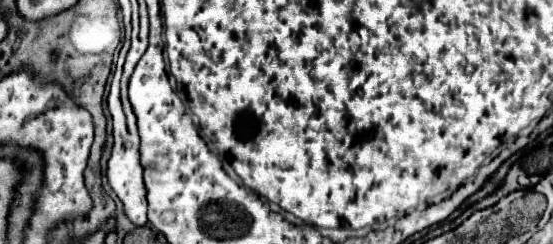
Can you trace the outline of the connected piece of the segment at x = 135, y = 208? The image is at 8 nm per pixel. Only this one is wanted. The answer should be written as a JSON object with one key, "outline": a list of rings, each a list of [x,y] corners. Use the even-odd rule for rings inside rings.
{"outline":[[[127,43],[123,45],[121,53],[119,53],[119,61],[117,61],[117,71],[111,83],[111,91],[107,97],[107,105],[109,105],[109,113],[113,117],[113,135],[115,135],[115,145],[113,145],[113,153],[109,159],[109,169],[107,169],[107,179],[115,191],[115,195],[119,195],[119,199],[125,205],[125,213],[127,217],[135,223],[135,225],[145,225],[147,223],[147,191],[143,185],[143,167],[139,161],[139,145],[131,141],[131,135],[127,131],[127,123],[125,123],[125,113],[123,113],[123,105],[119,99],[119,75],[121,75],[121,67],[125,61],[125,51],[127,51]]]}

